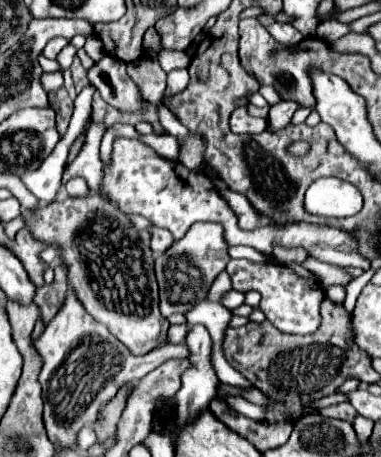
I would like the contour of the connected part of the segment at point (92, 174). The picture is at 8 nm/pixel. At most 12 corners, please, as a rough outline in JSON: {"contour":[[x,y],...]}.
{"contour":[[92,122],[82,152],[64,172],[64,182],[84,176],[98,192],[102,162],[98,156],[104,126]]}

